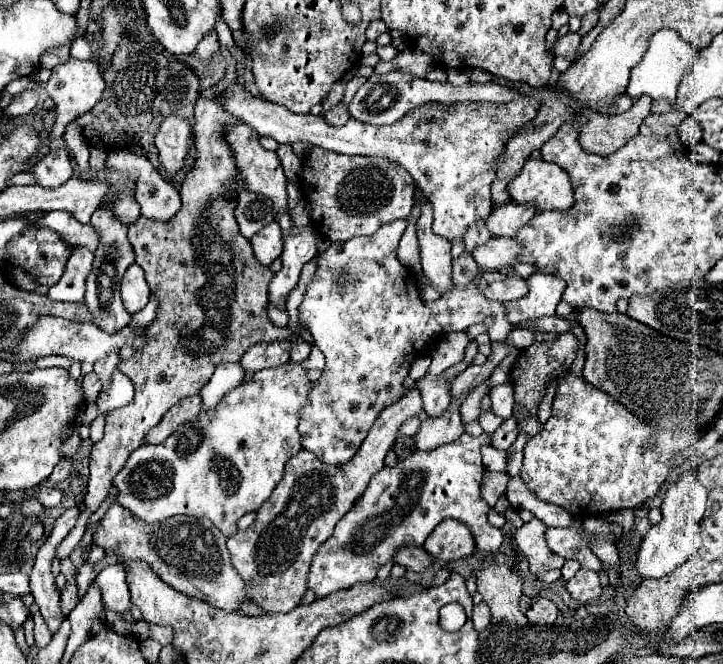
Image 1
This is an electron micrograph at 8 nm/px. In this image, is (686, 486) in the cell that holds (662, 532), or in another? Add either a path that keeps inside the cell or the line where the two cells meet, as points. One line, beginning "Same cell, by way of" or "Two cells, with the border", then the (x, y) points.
Same cell, by way of (671, 514)

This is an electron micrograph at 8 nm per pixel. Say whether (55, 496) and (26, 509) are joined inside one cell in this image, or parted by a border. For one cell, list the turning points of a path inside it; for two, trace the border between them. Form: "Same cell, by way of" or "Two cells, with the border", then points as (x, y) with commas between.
Two cells, with the border (21, 499), (26, 499), (27, 497), (38, 499), (41, 503), (43, 503), (44, 508), (46, 508), (48, 512)

